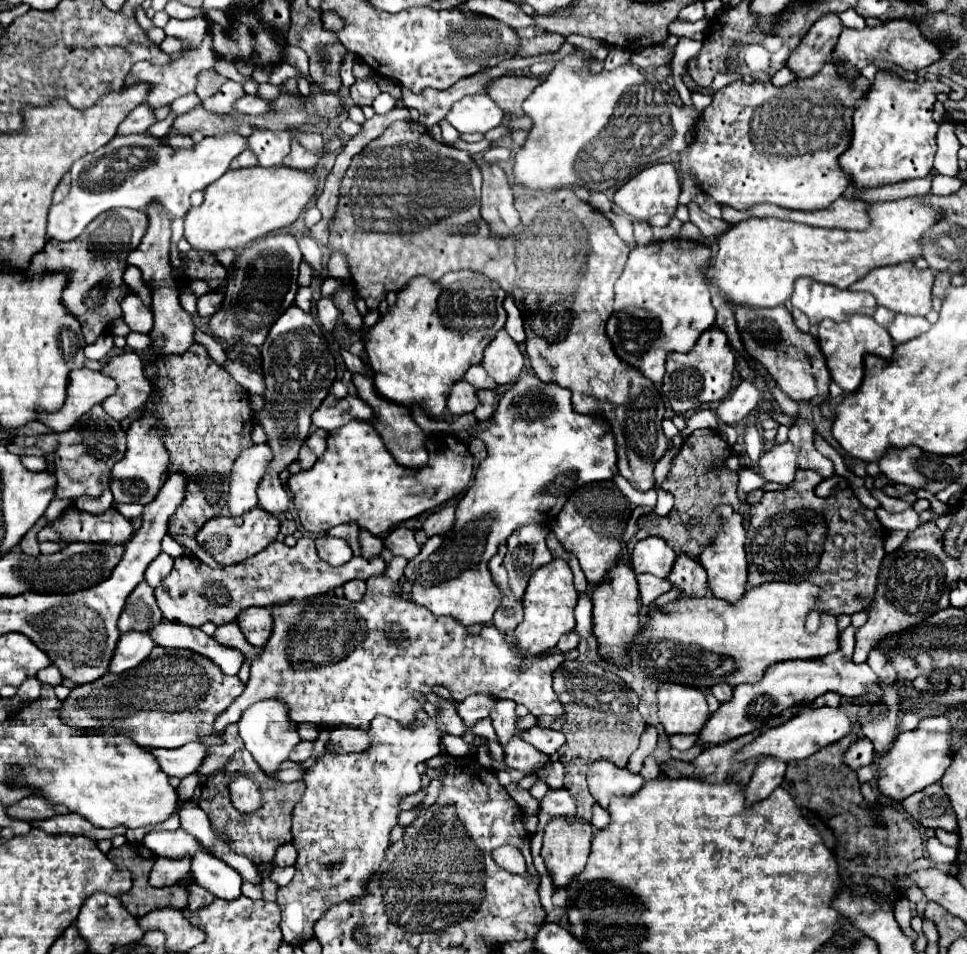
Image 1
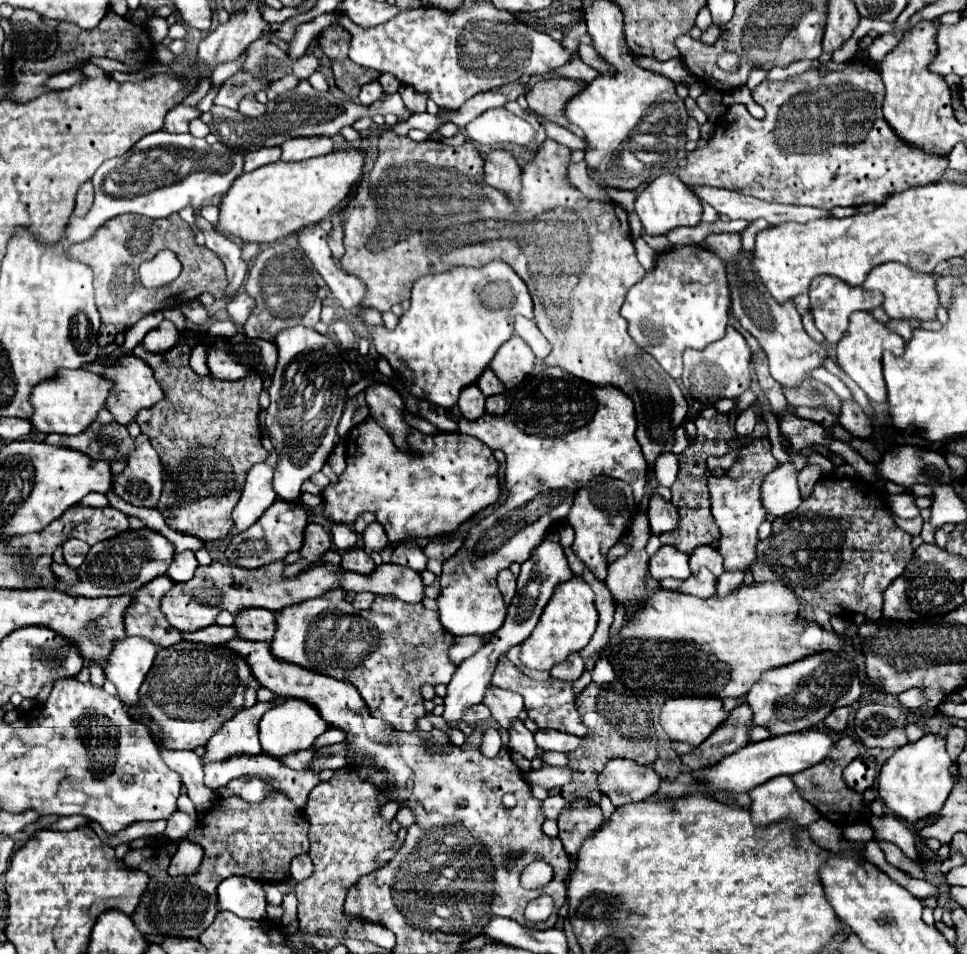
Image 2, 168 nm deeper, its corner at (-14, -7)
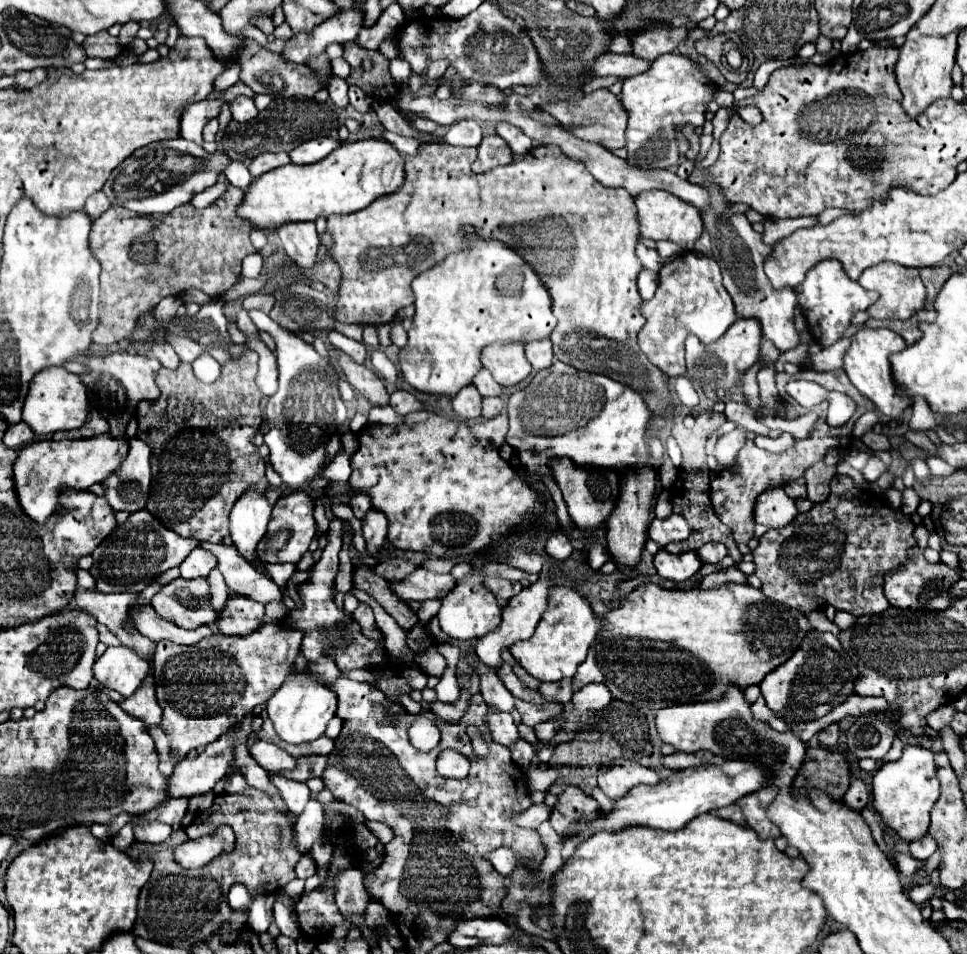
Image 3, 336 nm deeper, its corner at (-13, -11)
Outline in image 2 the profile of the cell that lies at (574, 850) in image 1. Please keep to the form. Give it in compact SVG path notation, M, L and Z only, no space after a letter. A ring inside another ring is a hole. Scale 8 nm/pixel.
M577 800L557 818L557 822L559 840L563 842L563 848L569 854L571 862L575 862L581 844L605 824L605 816L599 806L587 800Z

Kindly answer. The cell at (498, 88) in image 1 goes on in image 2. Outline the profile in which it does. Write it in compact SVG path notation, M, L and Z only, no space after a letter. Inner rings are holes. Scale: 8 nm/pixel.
M543 78L531 90L527 90L525 98L529 110L533 110L539 118L547 122L555 122L559 126L567 126L569 122L563 116L563 104L577 92L581 92L585 82L573 82L567 78Z

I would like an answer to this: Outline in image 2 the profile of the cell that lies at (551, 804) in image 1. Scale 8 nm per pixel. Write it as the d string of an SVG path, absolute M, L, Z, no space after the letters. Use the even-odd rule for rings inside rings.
M557 794L557 796L549 796L541 808L547 818L559 818L559 814L569 808L569 802L561 794Z

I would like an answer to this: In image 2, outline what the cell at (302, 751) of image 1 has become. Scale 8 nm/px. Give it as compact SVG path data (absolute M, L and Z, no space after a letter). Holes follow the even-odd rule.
M299 750L295 754L285 756L283 758L283 764L287 764L293 770L309 770L313 758L315 758L315 752L313 750Z

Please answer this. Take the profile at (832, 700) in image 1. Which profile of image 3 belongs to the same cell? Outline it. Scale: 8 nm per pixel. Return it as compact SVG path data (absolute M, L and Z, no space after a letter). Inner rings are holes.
M830 724L828 728L824 728L822 732L818 732L818 742L826 748L834 746L838 742L838 724Z

